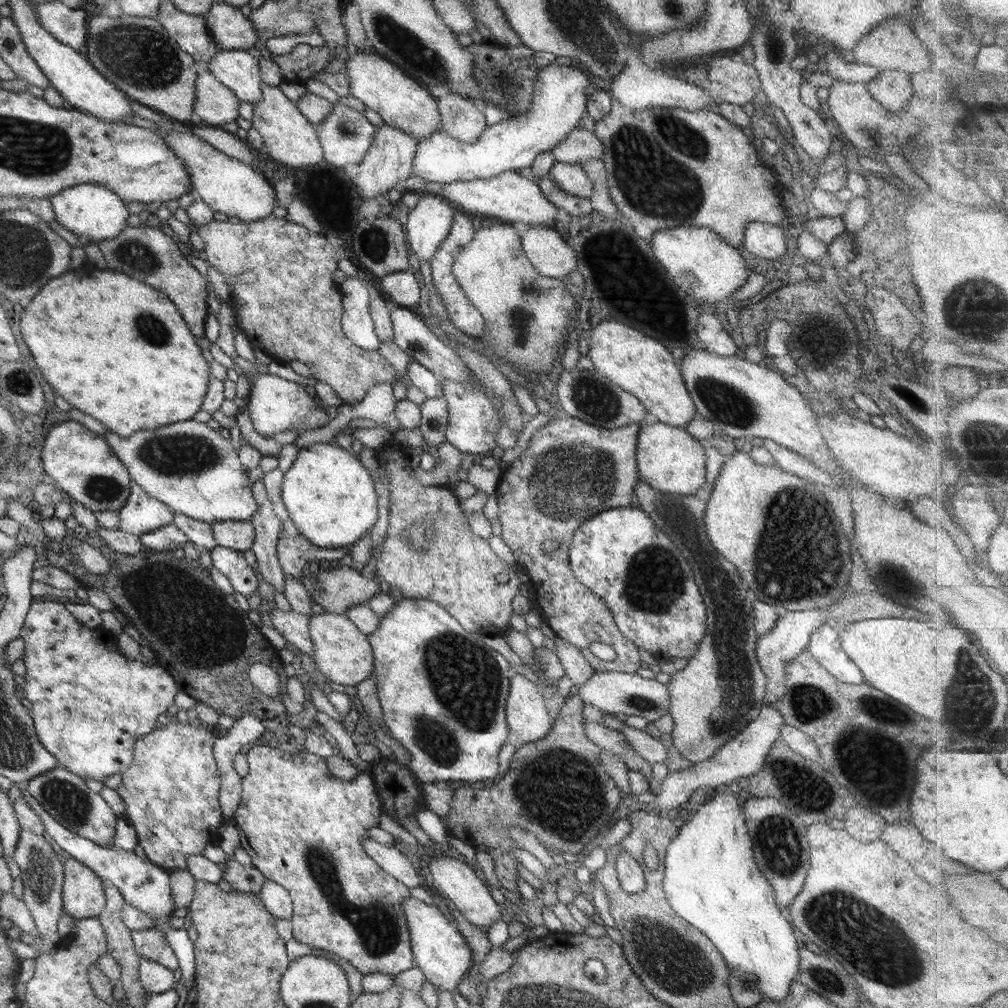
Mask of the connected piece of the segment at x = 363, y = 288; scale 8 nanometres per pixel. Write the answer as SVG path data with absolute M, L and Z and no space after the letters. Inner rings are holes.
M356 276L340 284L344 308L341 327L344 334L356 346L374 352L379 350L380 340L375 331L375 324L370 314L370 302L373 297L368 285Z

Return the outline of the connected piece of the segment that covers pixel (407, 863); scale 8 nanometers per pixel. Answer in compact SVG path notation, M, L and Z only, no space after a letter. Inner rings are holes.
M364 838L362 847L384 872L405 884L409 889L420 886L420 876L414 870L409 855L399 851L395 846L381 844L372 838Z

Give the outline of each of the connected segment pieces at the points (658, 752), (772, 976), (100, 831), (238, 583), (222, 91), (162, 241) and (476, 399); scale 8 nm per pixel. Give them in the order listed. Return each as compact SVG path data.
M629 725L618 730L624 735L624 740L633 749L640 754L646 762L652 766L655 762L660 764L667 764L668 762L668 749L662 741L659 740L658 735L653 731L640 730Z
M718 792L712 795L706 800L702 806L696 809L695 813L691 813L690 818L684 822L678 824L678 834L672 838L672 842L668 844L665 855L664 864L664 882L663 889L669 906L673 908L675 914L678 914L684 921L687 921L696 929L699 929L704 934L726 961L726 965L732 970L732 975L738 976L746 981L755 981L758 983L758 990L766 1000L781 1000L788 996L788 990L795 980L797 980L800 969L800 955L798 942L796 942L796 936L794 936L794 930L792 930L791 922L788 920L787 913L784 909L780 909L776 905L776 894L770 884L768 884L768 878L760 872L758 864L756 864L756 858L754 858L754 846L752 846L752 838L748 836L748 827L746 826L746 816L744 816L744 810L742 810L744 800L740 796L736 796L734 792Z
M59 765L44 772L44 774L40 774L40 776L36 776L36 778L32 778L25 784L28 793L64 828L68 828L70 832L74 832L82 838L88 838L88 840L100 844L100 846L112 846L118 817L102 799L100 793L88 788L83 778L68 772L68 769Z
M216 545L211 551L213 568L218 569L231 582L235 592L245 597L258 588L258 578L245 560L245 552Z
M210 71L198 74L196 79L196 101L193 112L204 120L204 125L220 127L226 122L232 122L239 117L240 100L226 87L223 86Z
M144 225L138 228L127 226L117 238L98 241L97 246L103 252L108 266L112 270L126 272L128 276L166 292L168 298L184 317L192 334L195 337L205 336L204 325L209 315L208 288L206 288L206 279L202 277L196 267L186 260L186 248L183 248L181 244L176 244L172 237L164 236L162 232L158 232L158 234L150 232L146 238Z
M442 379L443 396L448 402L449 426L446 432L446 442L455 446L460 453L483 456L497 447L497 431L501 420L496 413L492 401L482 393L482 389L474 387L473 383L460 383Z

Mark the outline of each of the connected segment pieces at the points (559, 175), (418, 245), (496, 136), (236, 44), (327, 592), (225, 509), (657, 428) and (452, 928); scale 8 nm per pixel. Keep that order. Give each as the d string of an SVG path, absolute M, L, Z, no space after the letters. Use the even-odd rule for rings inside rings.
M556 161L549 177L569 195L583 199L592 197L592 180L581 165Z
M427 193L410 210L405 224L407 244L419 259L433 258L450 233L456 211L441 196Z
M552 63L539 69L535 83L532 107L516 117L504 118L502 121L486 127L478 136L476 142L460 142L442 130L432 133L430 137L418 142L412 176L424 178L426 182L442 182L448 184L454 181L471 181L475 178L490 178L506 171L518 171L532 166L534 159L544 151L551 151L574 127L582 123L582 117L587 112L586 88L590 85L588 70L579 68L577 64L559 65Z
M214 3L205 20L220 51L248 51L258 42L258 34L251 21L243 16L240 9L228 4Z
M341 567L334 572L320 572L320 590L315 590L312 600L323 607L324 612L344 615L354 605L368 603L380 591L376 579L368 580L361 572Z
M190 419L136 432L129 438L121 438L114 432L106 432L104 436L126 466L131 480L174 513L213 525L222 521L250 521L258 511L253 483L240 463L239 452L208 424Z
M662 422L642 426L637 441L637 466L642 482L670 495L696 495L700 488L705 487L705 449L683 427L672 427Z
M412 895L404 898L403 907L410 930L414 965L434 987L454 992L465 973L470 971L472 962L470 948L462 934L457 926L448 920L449 916L444 909L428 906Z

